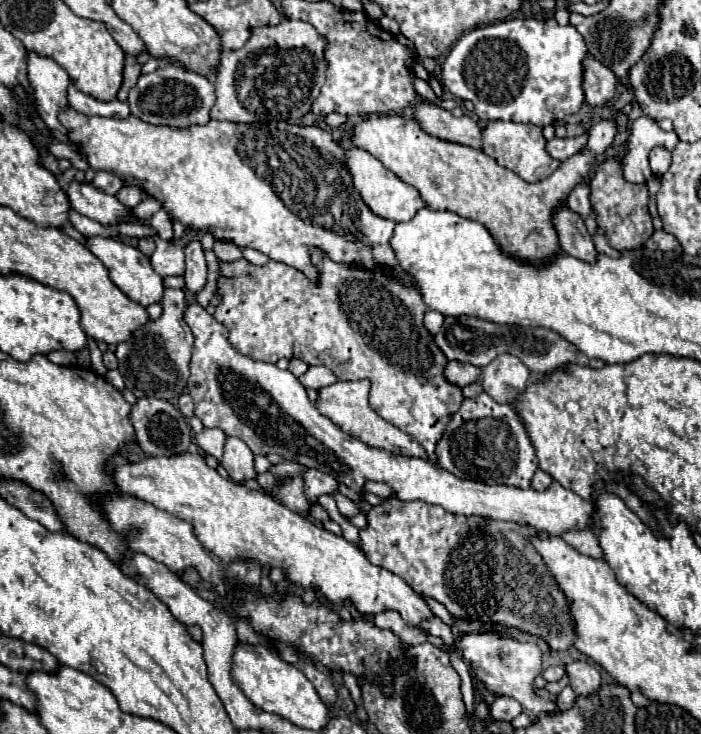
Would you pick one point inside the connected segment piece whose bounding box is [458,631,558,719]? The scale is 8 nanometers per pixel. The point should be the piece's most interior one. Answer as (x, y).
(506, 667)

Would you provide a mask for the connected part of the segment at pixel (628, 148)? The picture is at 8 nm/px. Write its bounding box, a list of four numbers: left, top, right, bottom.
[620,115,678,183]

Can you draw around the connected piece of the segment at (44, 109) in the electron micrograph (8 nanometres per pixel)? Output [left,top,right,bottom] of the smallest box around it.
[26,51,70,133]

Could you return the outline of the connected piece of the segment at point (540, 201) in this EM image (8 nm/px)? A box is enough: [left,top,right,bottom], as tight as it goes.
[350,115,616,265]

